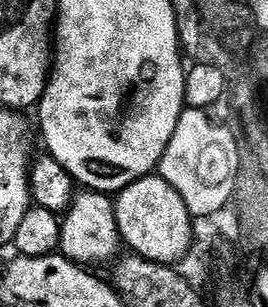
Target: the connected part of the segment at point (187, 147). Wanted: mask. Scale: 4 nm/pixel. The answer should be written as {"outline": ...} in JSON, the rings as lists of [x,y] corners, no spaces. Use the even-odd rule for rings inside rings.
{"outline":[[[184,109],[157,167],[158,177],[164,178],[185,200],[185,208],[195,220],[211,218],[232,205],[241,161],[241,142],[236,131],[234,134],[209,115],[207,110]]]}

